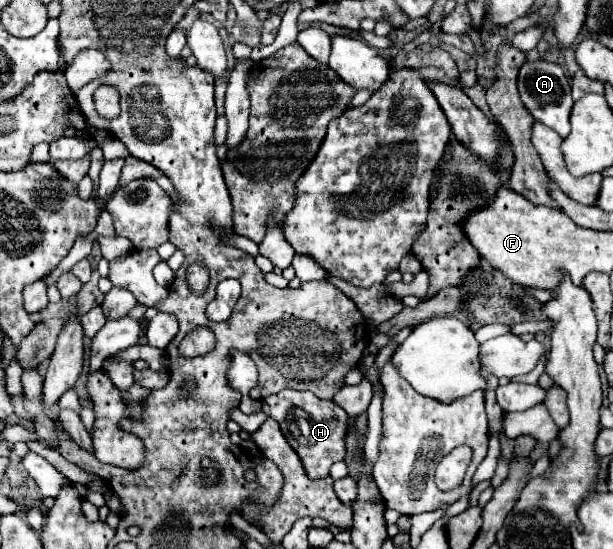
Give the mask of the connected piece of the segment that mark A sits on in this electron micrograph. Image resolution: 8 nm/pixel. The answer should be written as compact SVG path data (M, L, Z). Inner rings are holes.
M529 59L519 69L517 87L519 87L519 95L523 99L523 105L537 121L555 129L561 137L569 135L569 113L573 107L573 97L571 97L569 79L559 63L551 63L545 59L533 59L533 61Z

